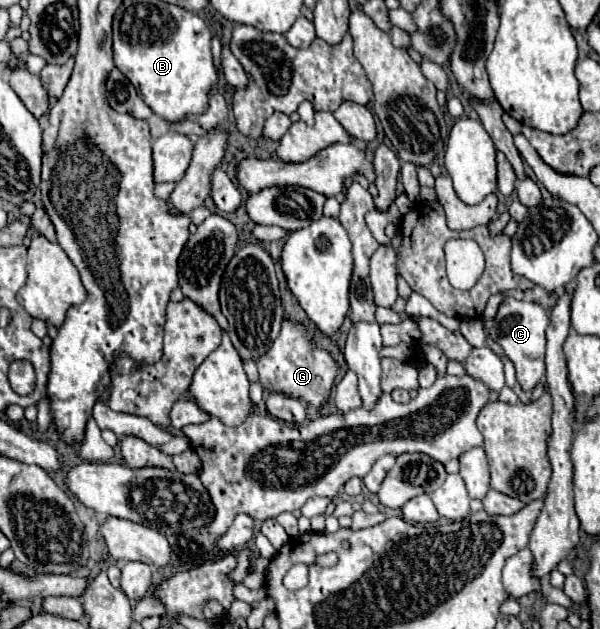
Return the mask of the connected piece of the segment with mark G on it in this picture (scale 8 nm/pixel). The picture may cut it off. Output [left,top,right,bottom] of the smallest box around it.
[256,318,338,408]

